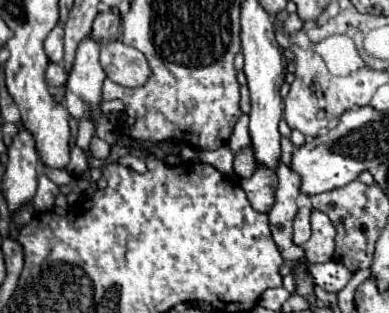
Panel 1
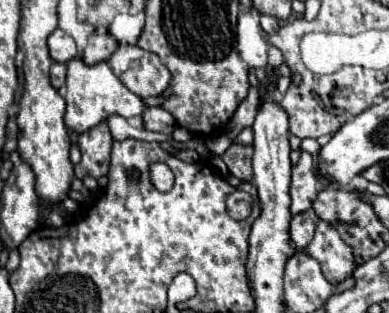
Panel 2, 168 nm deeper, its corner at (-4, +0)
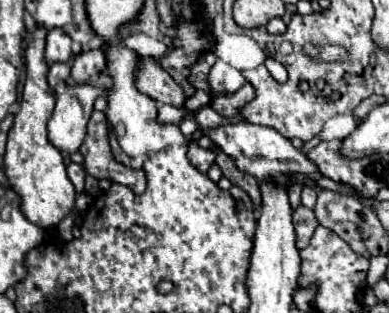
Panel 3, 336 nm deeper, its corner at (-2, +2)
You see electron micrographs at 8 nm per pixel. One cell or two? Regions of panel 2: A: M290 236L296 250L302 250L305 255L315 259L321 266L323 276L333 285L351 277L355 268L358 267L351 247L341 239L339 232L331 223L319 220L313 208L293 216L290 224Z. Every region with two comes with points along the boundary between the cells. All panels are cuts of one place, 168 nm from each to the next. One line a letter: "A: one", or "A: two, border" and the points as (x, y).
A: two, border (320, 220), (315, 225), (312, 238), (302, 250)

